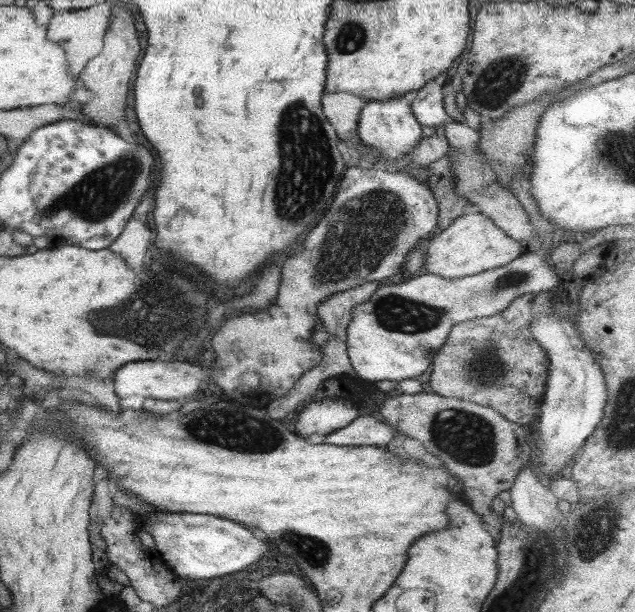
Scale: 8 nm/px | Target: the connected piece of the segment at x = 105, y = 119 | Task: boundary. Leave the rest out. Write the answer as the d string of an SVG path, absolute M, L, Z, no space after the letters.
M125 6L113 8L113 14L109 18L108 27L103 35L101 52L87 61L83 71L79 75L79 82L83 88L94 95L92 100L83 104L81 114L91 118L93 125L105 127L115 134L117 122L123 116L125 96L127 95L127 83L131 78L131 72L135 71L137 56L141 52L139 40L135 33L131 12Z

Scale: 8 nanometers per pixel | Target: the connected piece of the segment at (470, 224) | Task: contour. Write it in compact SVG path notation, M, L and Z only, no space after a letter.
M481 213L465 214L452 220L447 228L429 240L422 267L425 272L444 279L458 279L503 266L515 260L525 249L524 245L497 228L487 216Z

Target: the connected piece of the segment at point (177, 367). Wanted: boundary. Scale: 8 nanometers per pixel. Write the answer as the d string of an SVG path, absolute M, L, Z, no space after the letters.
M142 360L123 364L115 370L113 378L113 390L118 397L130 397L133 395L143 396L144 399L155 400L179 400L190 399L196 391L203 387L201 370L197 364L183 361L169 360Z

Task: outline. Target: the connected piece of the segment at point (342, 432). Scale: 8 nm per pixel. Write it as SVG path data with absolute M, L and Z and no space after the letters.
M370 414L357 415L353 418L345 428L340 428L335 432L331 432L316 442L325 444L335 444L335 446L363 446L363 444L371 444L371 446L386 446L397 432L393 426L389 426L387 422L377 420Z

